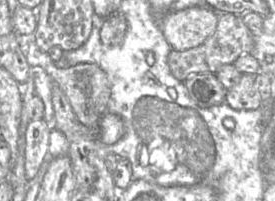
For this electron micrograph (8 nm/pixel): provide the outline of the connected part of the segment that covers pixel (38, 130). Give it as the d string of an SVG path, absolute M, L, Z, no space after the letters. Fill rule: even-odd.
M43 118L30 121L25 131L24 167L26 179L30 182L41 164L49 155L51 125Z

